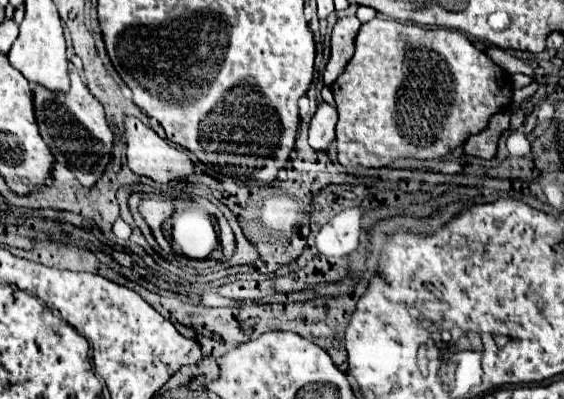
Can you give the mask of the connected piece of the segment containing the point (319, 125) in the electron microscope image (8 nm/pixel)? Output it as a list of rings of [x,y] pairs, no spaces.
[[[322,102],[316,110],[316,114],[310,120],[310,130],[308,130],[308,142],[316,152],[326,152],[330,142],[334,140],[334,128],[338,122],[338,112],[330,108],[326,102]]]

